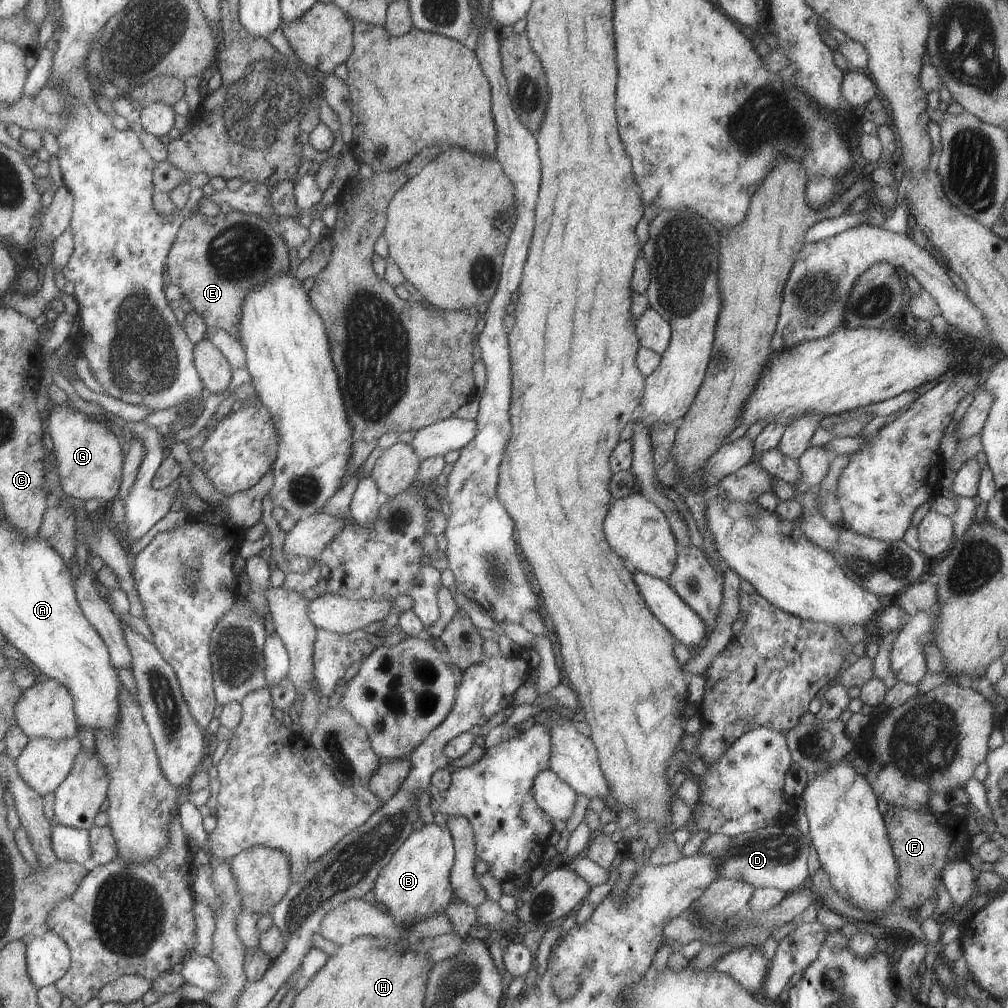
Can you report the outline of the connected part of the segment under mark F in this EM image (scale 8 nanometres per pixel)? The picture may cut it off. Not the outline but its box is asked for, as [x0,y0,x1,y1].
[884,807,974,910]

